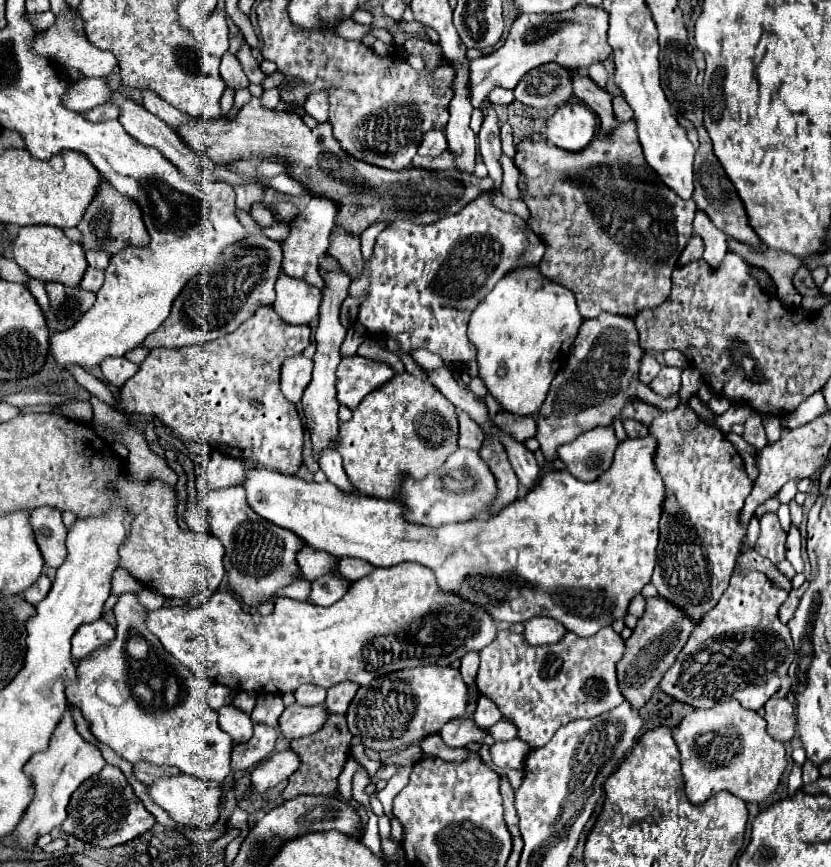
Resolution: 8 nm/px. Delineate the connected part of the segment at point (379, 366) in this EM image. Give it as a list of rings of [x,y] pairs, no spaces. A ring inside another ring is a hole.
[[[361,355],[343,357],[337,369],[339,403],[349,409],[355,409],[365,395],[391,381],[393,375],[395,373],[387,363],[373,361]]]

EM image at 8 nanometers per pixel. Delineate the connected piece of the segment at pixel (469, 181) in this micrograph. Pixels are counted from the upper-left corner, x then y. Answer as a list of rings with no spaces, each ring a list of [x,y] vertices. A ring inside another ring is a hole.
[[[251,97],[251,101],[245,103],[233,119],[227,119],[227,117],[217,117],[213,121],[195,119],[195,121],[179,125],[175,131],[187,147],[191,147],[195,153],[211,159],[213,163],[253,159],[253,157],[285,157],[285,159],[289,159],[289,163],[291,163],[289,171],[299,181],[303,181],[311,189],[313,195],[329,195],[329,197],[335,197],[337,201],[343,201],[343,209],[339,211],[337,227],[339,229],[355,229],[355,233],[363,231],[365,227],[369,227],[375,221],[393,223],[399,217],[411,217],[411,221],[431,223],[431,221],[437,221],[439,217],[457,213],[459,209],[463,209],[463,205],[467,205],[477,195],[477,177],[473,173],[455,171],[455,169],[451,169],[451,171],[427,171],[427,169],[415,169],[415,167],[391,171],[391,169],[369,165],[365,161],[351,157],[341,147],[341,143],[333,137],[329,121],[319,123],[317,127],[309,129],[299,113],[267,109],[261,105],[261,99],[257,97]]]

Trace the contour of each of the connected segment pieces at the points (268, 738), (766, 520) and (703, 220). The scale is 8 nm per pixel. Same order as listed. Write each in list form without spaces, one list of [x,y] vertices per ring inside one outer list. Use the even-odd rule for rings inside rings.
[[[255,723],[255,735],[251,737],[251,741],[247,741],[245,745],[237,745],[233,747],[233,755],[231,755],[231,769],[233,771],[245,771],[251,769],[253,765],[265,761],[275,745],[277,739],[277,729],[269,727],[265,723]]]
[[[767,512],[760,520],[760,534],[755,549],[767,557],[771,563],[779,563],[785,559],[785,539],[787,533],[783,531],[779,517],[774,512]]]
[[[697,211],[697,215],[695,215],[695,221],[693,221],[693,231],[703,239],[703,243],[705,243],[705,253],[703,253],[703,257],[709,261],[709,265],[713,265],[713,267],[717,267],[719,265],[719,261],[725,257],[725,253],[727,253],[727,237],[725,237],[725,233],[723,231],[719,231],[713,223],[711,223],[711,219],[709,219],[709,215],[705,213],[705,211]]]

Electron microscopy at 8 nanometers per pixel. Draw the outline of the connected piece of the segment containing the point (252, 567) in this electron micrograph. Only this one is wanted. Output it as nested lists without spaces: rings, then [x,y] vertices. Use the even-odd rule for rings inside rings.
[[[241,485],[209,491],[201,501],[201,507],[211,533],[225,547],[225,571],[229,577],[229,587],[241,597],[247,607],[259,607],[263,601],[299,577],[301,569],[297,555],[305,543],[289,529],[277,527],[259,517],[249,507]]]

